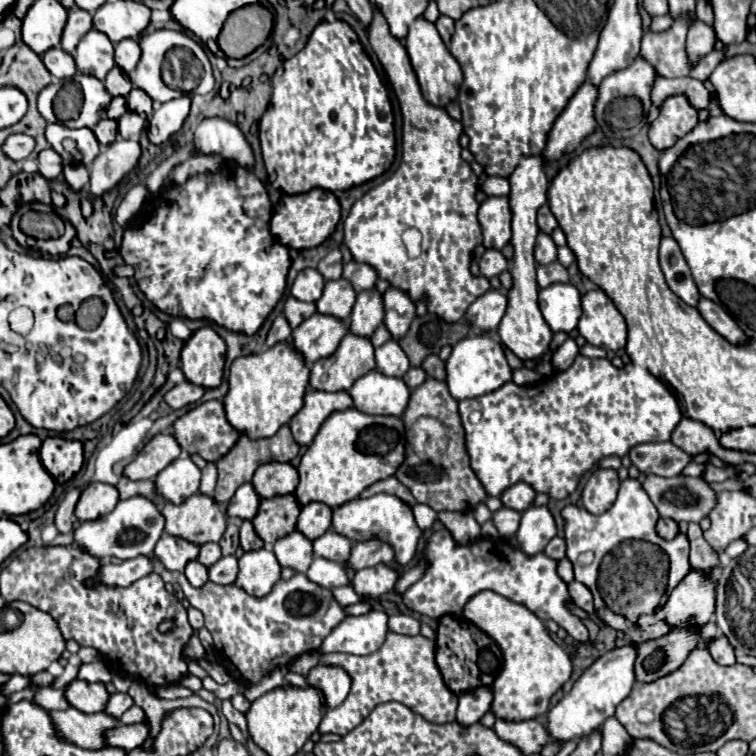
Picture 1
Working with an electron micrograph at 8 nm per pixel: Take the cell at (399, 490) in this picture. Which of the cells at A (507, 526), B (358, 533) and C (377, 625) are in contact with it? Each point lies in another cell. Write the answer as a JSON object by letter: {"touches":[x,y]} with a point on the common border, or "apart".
{"A":"apart","B":{"touches":[389,494]},"C":"apart"}

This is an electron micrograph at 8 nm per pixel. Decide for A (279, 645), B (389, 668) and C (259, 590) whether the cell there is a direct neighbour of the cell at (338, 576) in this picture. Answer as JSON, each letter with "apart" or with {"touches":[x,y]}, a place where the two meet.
{"A":{"touches":[315,583]},"B":"apart","C":"apart"}

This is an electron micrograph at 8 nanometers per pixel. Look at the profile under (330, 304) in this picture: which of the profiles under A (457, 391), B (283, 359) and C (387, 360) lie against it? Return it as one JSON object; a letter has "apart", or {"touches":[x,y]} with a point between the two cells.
{"A":"apart","B":"apart","C":"apart"}

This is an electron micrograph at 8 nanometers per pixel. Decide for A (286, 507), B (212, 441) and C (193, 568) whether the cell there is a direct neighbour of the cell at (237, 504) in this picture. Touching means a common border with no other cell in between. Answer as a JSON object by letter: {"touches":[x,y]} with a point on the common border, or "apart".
{"A":{"touches":[257,511]},"B":"apart","C":"apart"}

